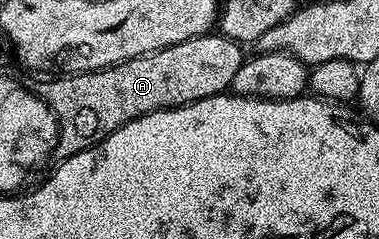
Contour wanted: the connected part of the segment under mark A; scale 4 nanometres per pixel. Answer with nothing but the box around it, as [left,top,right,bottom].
[42,32,246,162]

